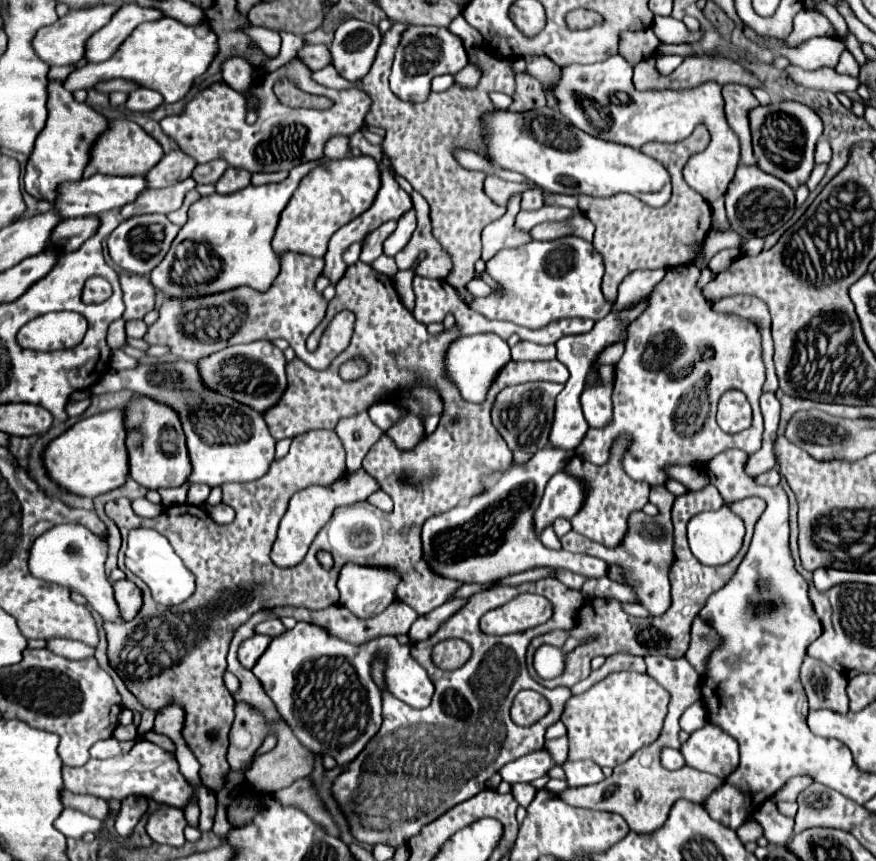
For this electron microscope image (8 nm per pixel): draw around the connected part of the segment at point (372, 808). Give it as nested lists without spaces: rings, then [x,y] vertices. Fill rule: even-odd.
[[[541,578],[519,586],[495,586],[487,592],[473,594],[469,598],[469,604],[457,616],[451,616],[451,620],[447,620],[439,632],[435,632],[429,640],[415,642],[411,646],[411,656],[429,672],[429,678],[435,686],[431,704],[425,710],[413,710],[389,692],[381,690],[383,726],[375,736],[377,740],[369,742],[369,746],[351,764],[345,766],[345,776],[341,774],[333,786],[337,802],[341,804],[351,824],[351,832],[361,844],[407,844],[407,840],[415,836],[425,824],[433,822],[455,804],[479,794],[485,788],[485,780],[491,774],[499,772],[503,764],[543,746],[545,730],[561,718],[561,710],[571,698],[571,690],[547,690],[539,686],[527,672],[525,654],[535,636],[551,630],[569,630],[581,604],[581,592],[567,588],[555,578]],[[523,592],[543,594],[549,598],[553,604],[553,616],[545,624],[525,632],[507,636],[483,634],[479,628],[479,618],[487,610],[503,606]],[[445,638],[463,638],[471,644],[473,656],[465,668],[459,668],[457,672],[445,672],[433,664],[431,650]],[[523,688],[537,690],[551,704],[547,716],[543,716],[537,724],[525,728],[513,724],[509,718],[513,696]]]

